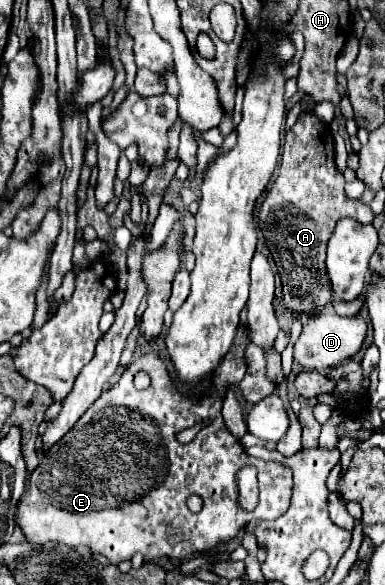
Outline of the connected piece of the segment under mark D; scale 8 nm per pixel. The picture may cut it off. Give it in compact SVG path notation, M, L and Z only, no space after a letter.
M334 312L312 316L304 324L302 334L294 344L294 360L306 370L326 372L328 368L338 366L344 360L352 358L360 350L364 336L366 336L366 322L362 318L342 318Z

